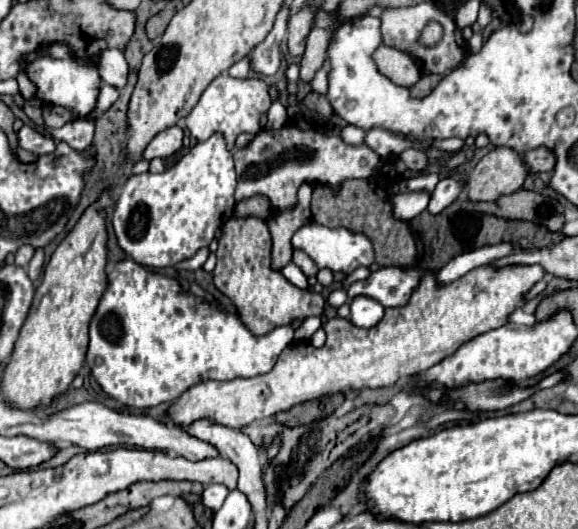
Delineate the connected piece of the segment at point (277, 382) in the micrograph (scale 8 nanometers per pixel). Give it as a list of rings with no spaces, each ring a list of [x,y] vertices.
[[[481,265],[449,285],[439,285],[433,273],[425,273],[425,279],[421,279],[417,291],[413,291],[413,299],[409,299],[405,307],[387,309],[375,327],[361,329],[349,319],[333,317],[323,323],[327,341],[321,349],[311,347],[311,343],[291,343],[265,375],[193,385],[171,405],[169,417],[177,425],[189,425],[195,419],[207,417],[221,425],[241,429],[253,421],[287,411],[297,403],[325,395],[349,393],[363,387],[391,387],[401,377],[411,377],[437,365],[473,337],[505,325],[507,315],[523,303],[521,297],[543,273],[541,265],[499,269]]]

